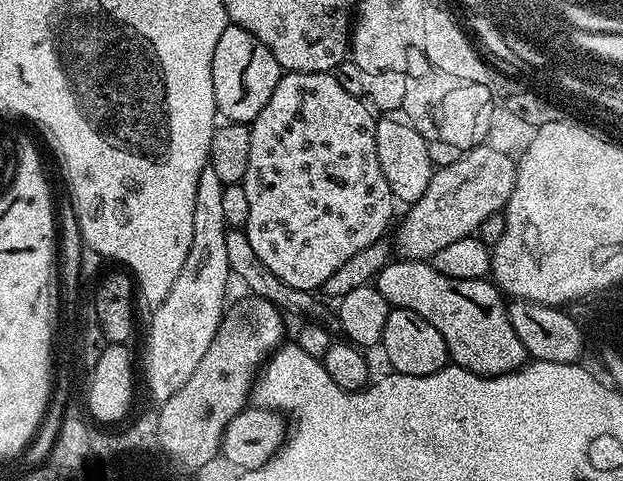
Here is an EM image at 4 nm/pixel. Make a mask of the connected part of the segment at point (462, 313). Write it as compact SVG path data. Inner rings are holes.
M391 259L377 273L376 288L380 291L380 295L384 295L384 299L391 307L411 309L416 311L416 315L428 319L428 323L432 323L432 327L436 327L436 331L440 331L440 335L444 335L446 352L453 364L464 367L481 377L495 377L512 373L527 364L528 354L524 343L520 343L520 335L516 335L516 331L512 327L510 311L504 300L504 294L493 280L452 279L448 275L436 271L429 260Z

